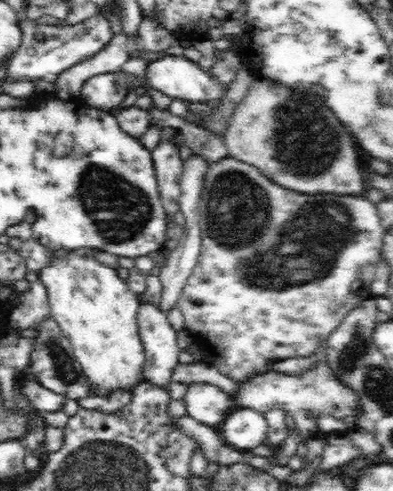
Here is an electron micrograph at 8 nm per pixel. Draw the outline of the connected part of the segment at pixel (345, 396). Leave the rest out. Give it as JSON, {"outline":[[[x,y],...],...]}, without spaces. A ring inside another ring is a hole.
{"outline":[[[325,362],[316,366],[312,372],[300,376],[286,376],[273,372],[260,375],[254,380],[242,383],[242,392],[234,400],[241,409],[254,410],[264,417],[268,430],[266,443],[276,447],[280,447],[287,438],[287,427],[283,420],[285,416],[293,416],[298,426],[301,426],[300,433],[305,438],[308,436],[323,438],[332,432],[345,434],[356,428],[355,395],[334,379]]]}

